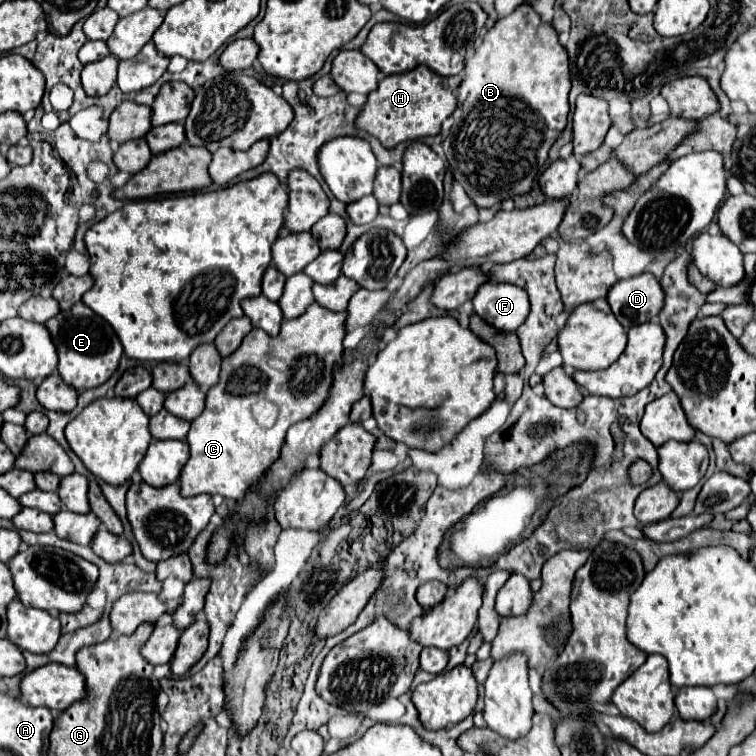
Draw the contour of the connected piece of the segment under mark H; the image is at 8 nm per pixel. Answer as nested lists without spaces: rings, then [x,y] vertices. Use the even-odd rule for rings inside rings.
[[[421,65],[409,73],[387,75],[379,81],[379,87],[369,93],[367,103],[357,115],[355,127],[377,137],[383,147],[393,149],[403,141],[415,141],[421,137],[441,133],[441,123],[457,109],[455,89],[461,83],[461,77],[441,77],[429,67]]]

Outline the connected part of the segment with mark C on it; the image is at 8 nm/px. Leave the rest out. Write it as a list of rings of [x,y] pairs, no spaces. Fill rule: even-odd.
[[[311,303],[301,317],[285,319],[277,337],[269,337],[263,329],[253,329],[245,335],[241,347],[223,359],[221,379],[207,391],[205,409],[187,433],[191,457],[185,469],[181,469],[183,497],[219,493],[239,501],[247,487],[263,477],[279,457],[287,429],[311,417],[327,399],[333,381],[333,363],[343,359],[345,319],[347,313],[333,313]],[[259,399],[269,399],[279,407],[277,423],[271,429],[259,427],[251,413],[251,405]]]

